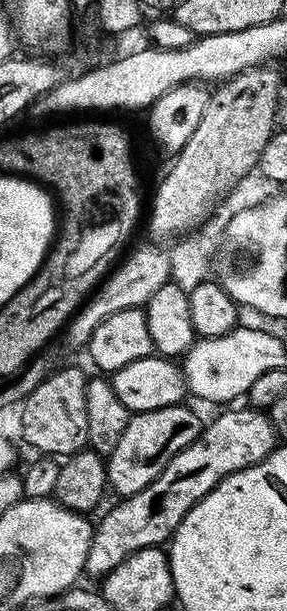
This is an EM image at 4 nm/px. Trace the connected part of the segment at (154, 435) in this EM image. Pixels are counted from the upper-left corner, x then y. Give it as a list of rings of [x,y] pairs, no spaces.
[[[186,404],[156,408],[152,412],[131,413],[128,428],[120,436],[120,444],[106,458],[106,480],[111,491],[118,493],[119,499],[131,498],[136,492],[148,488],[160,472],[184,448],[188,448],[202,434],[204,418]]]

